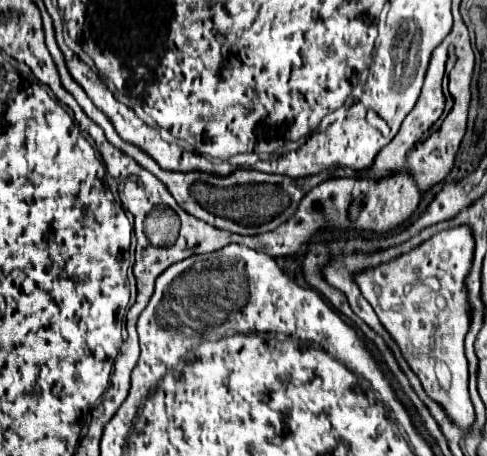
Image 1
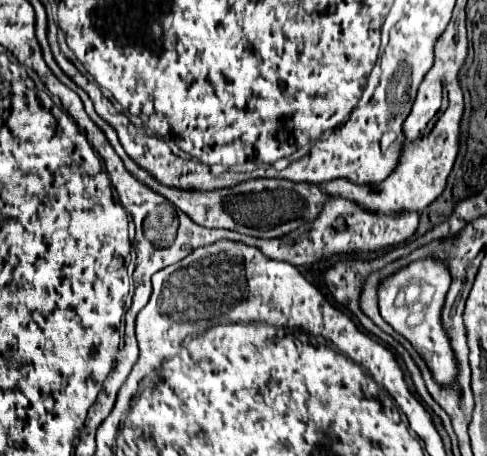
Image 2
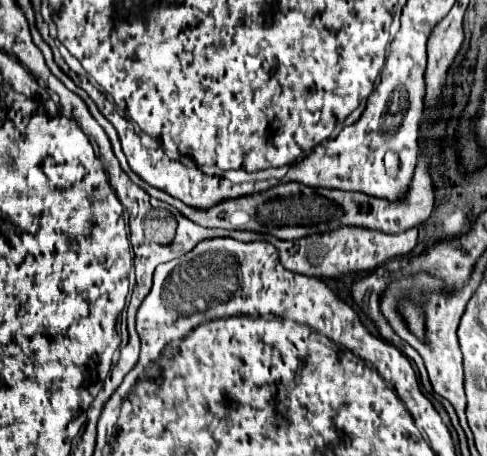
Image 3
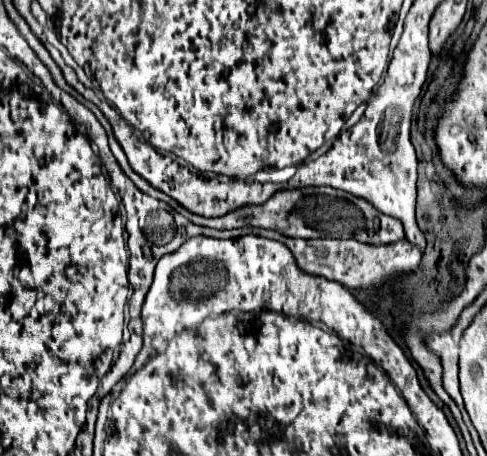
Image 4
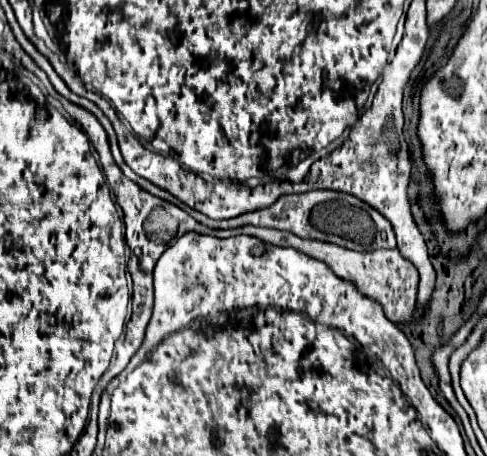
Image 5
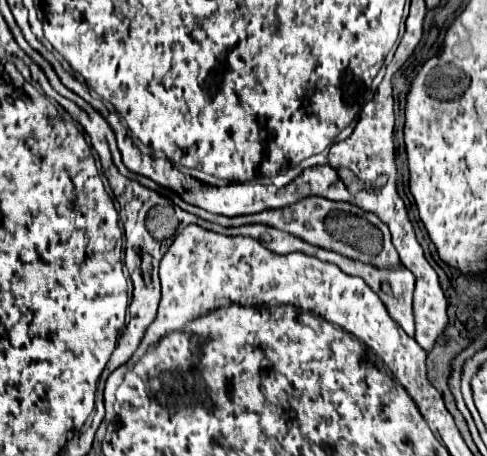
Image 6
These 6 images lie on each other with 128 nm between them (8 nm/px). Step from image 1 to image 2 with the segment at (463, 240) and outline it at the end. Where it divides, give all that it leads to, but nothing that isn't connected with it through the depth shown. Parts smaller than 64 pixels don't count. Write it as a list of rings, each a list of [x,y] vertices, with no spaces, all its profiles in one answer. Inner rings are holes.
[[[418,260],[410,264],[408,268],[396,272],[388,280],[380,284],[378,290],[378,304],[382,318],[404,338],[412,342],[412,346],[418,350],[418,354],[428,362],[432,368],[432,374],[440,384],[450,384],[456,376],[456,358],[452,356],[452,348],[448,344],[448,336],[440,324],[440,308],[444,304],[444,296],[448,292],[450,284],[450,272],[448,268],[434,260]]]

